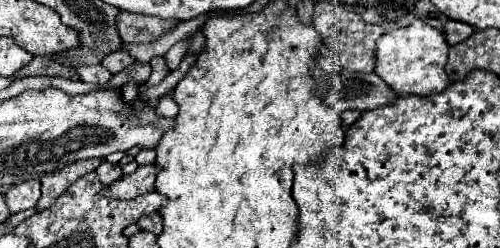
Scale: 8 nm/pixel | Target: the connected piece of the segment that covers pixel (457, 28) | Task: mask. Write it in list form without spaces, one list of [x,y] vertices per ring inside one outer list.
[[[447,20],[445,28],[443,28],[445,36],[447,36],[447,42],[449,44],[459,44],[463,40],[467,40],[469,36],[475,34],[475,28],[465,24],[465,22],[455,22],[455,20]]]

